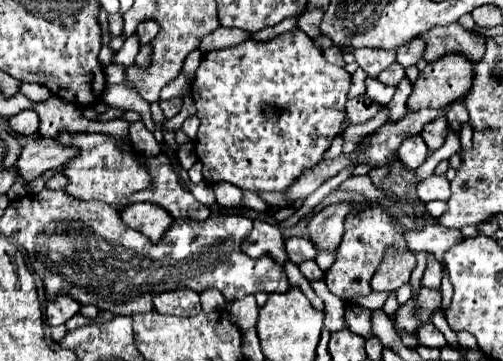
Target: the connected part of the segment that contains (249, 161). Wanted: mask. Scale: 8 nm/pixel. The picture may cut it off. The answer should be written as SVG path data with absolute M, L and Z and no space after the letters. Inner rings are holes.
M299 28L267 42L247 40L231 48L211 50L203 56L191 82L191 94L201 120L195 138L195 152L203 162L203 178L207 182L229 182L253 192L285 190L285 186L289 186L305 166L313 166L321 160L321 154L339 134L345 120L345 94L349 92L349 86L351 74L341 66L329 64L321 56L321 50L315 48L311 38ZM263 102L273 102L283 112L273 120L265 120L261 114Z

